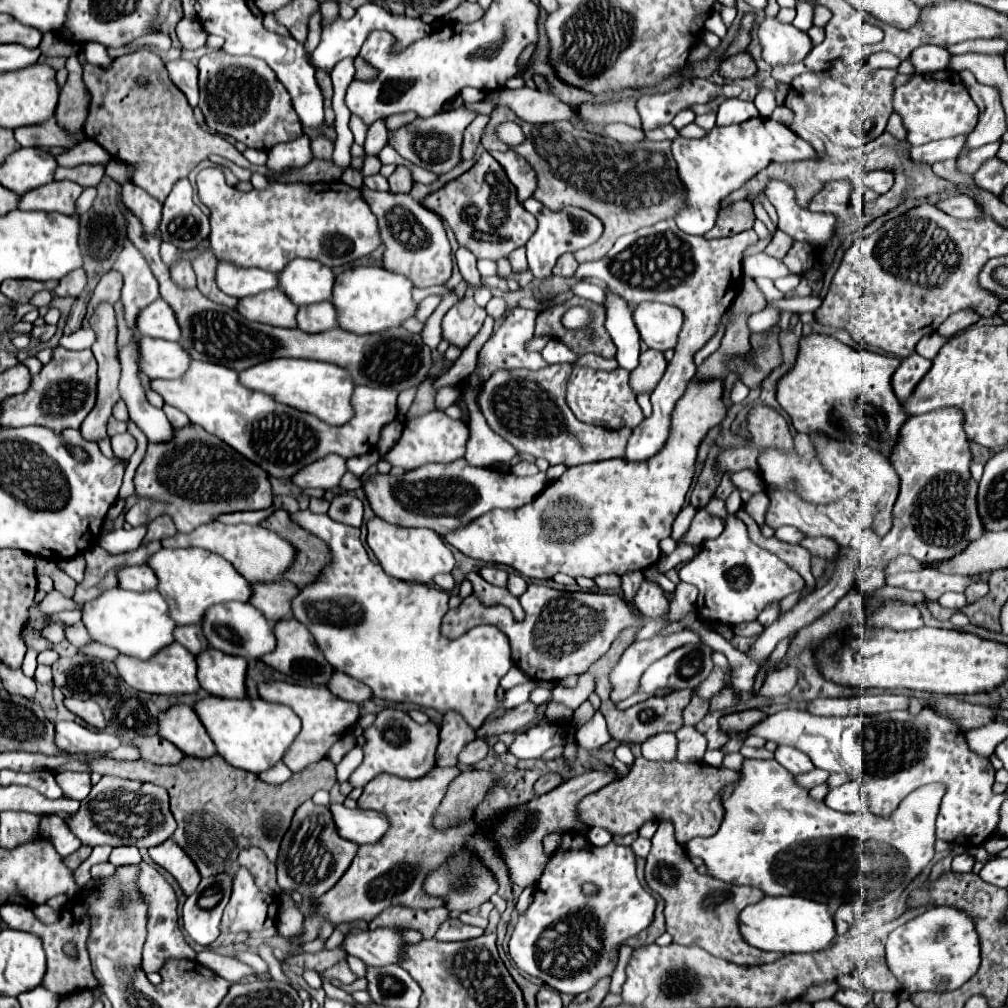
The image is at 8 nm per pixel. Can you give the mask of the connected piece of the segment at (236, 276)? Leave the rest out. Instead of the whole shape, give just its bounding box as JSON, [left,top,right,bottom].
[217,263,279,299]

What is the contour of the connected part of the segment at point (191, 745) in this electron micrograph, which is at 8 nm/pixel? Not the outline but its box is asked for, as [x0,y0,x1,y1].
[159,705,217,759]

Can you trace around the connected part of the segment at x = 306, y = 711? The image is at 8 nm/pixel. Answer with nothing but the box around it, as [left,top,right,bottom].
[259,681,359,773]

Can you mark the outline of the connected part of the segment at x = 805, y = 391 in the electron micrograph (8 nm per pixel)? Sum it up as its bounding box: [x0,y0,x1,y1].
[777,333,909,455]

